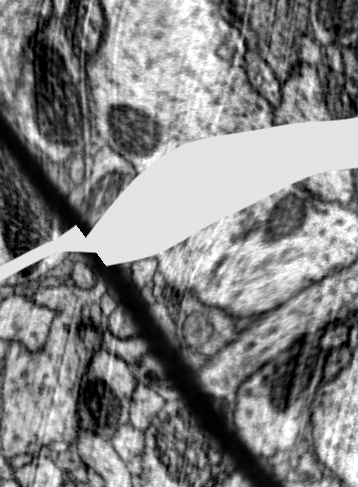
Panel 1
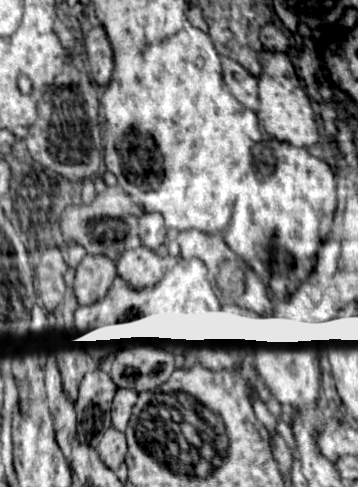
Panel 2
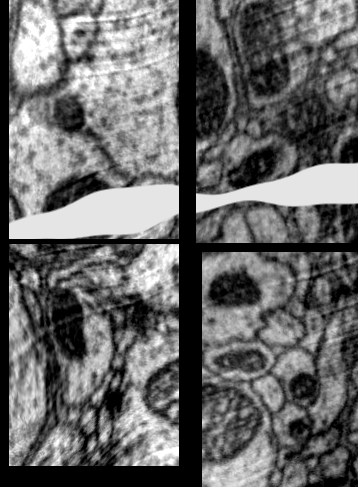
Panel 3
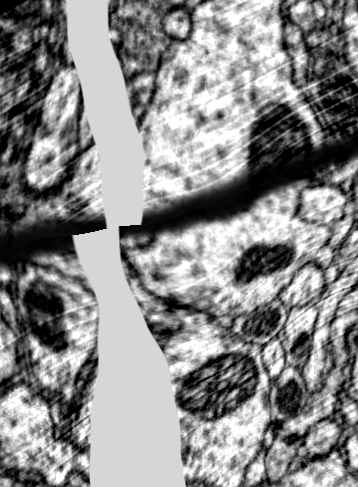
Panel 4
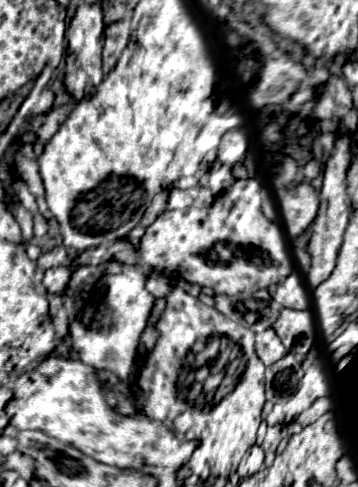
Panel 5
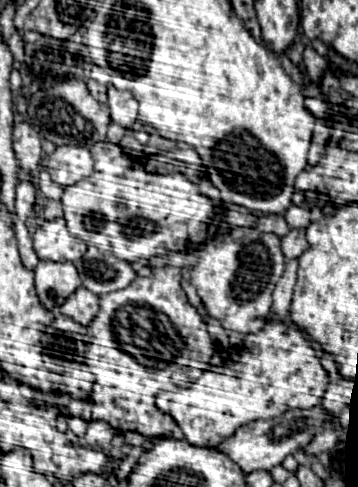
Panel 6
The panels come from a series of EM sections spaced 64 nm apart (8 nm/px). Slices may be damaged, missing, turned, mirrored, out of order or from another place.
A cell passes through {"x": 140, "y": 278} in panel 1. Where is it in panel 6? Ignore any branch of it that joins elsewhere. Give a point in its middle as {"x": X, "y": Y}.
{"x": 123, "y": 108}

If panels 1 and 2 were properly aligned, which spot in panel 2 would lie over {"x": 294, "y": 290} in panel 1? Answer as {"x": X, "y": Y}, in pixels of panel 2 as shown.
{"x": 290, "y": 274}

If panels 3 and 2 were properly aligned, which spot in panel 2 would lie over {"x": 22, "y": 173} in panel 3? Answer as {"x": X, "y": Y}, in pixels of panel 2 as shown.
{"x": 312, "y": 209}

